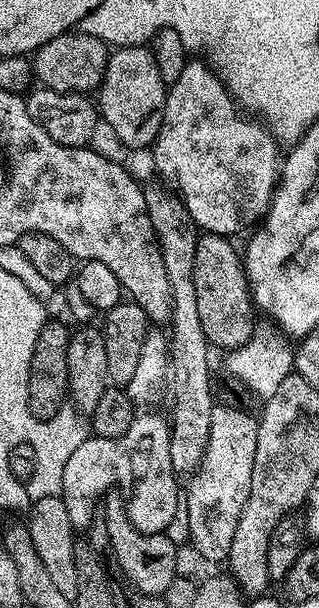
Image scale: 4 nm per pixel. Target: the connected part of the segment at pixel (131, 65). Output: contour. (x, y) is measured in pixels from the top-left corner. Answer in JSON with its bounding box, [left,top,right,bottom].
[97,44,168,150]

